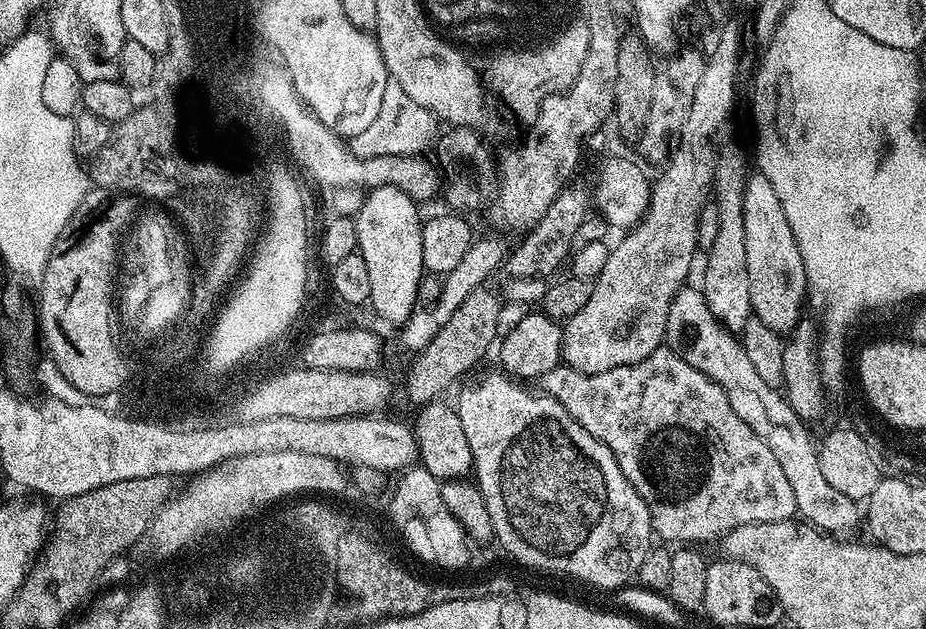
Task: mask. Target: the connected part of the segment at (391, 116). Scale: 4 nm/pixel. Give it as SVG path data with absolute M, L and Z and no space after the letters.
M389 79L386 91L382 96L381 109L368 129L351 137L349 148L357 157L370 161L378 156L409 156L423 153L432 142L435 143L440 136L440 122L432 112L424 106L418 105L414 98L410 98L401 90L398 82Z

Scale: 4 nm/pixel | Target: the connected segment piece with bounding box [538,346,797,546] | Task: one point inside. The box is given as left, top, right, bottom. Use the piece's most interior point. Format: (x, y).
(702, 472)

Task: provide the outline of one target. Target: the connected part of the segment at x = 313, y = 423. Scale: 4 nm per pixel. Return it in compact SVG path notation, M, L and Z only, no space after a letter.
M369 414L367 416L343 416L342 418L334 418L333 420L307 420L306 418L290 418L289 420L280 420L280 428L276 428L276 444L280 444L280 448L304 448L304 452L317 453L325 458L334 459L341 466L355 466L356 468L369 468L370 470L378 470L385 474L399 474L405 468L411 468L417 463L418 453L416 450L416 434L411 427L408 428L400 420L386 420L385 415Z

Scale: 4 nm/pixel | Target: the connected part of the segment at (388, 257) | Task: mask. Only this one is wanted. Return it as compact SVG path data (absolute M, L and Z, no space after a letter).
M389 184L371 189L363 197L361 208L354 215L358 242L356 247L366 262L366 271L370 274L370 308L373 308L388 324L404 325L418 307L416 295L420 280L426 273L422 262L422 215L417 201L407 196L402 189Z

